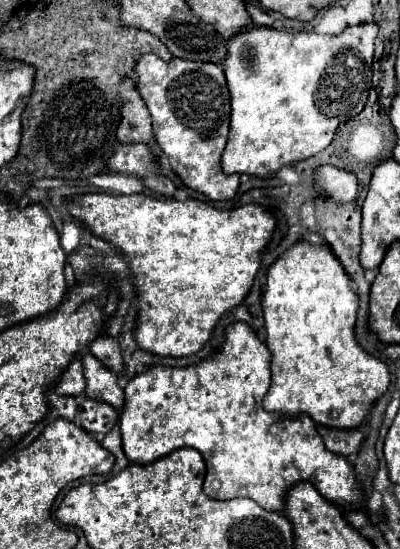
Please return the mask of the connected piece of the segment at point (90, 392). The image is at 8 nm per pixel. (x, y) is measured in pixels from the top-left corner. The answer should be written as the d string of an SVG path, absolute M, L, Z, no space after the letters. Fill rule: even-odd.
M90 352L80 356L82 360L82 368L84 368L84 378L86 378L86 398L90 400L102 400L110 406L114 406L116 410L122 408L124 404L124 392L118 386L118 376L110 370L104 368L104 364L100 360L96 360Z

